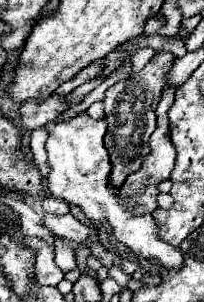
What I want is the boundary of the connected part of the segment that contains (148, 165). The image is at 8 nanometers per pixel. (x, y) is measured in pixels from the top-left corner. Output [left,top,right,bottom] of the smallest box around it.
[122,86,176,212]

